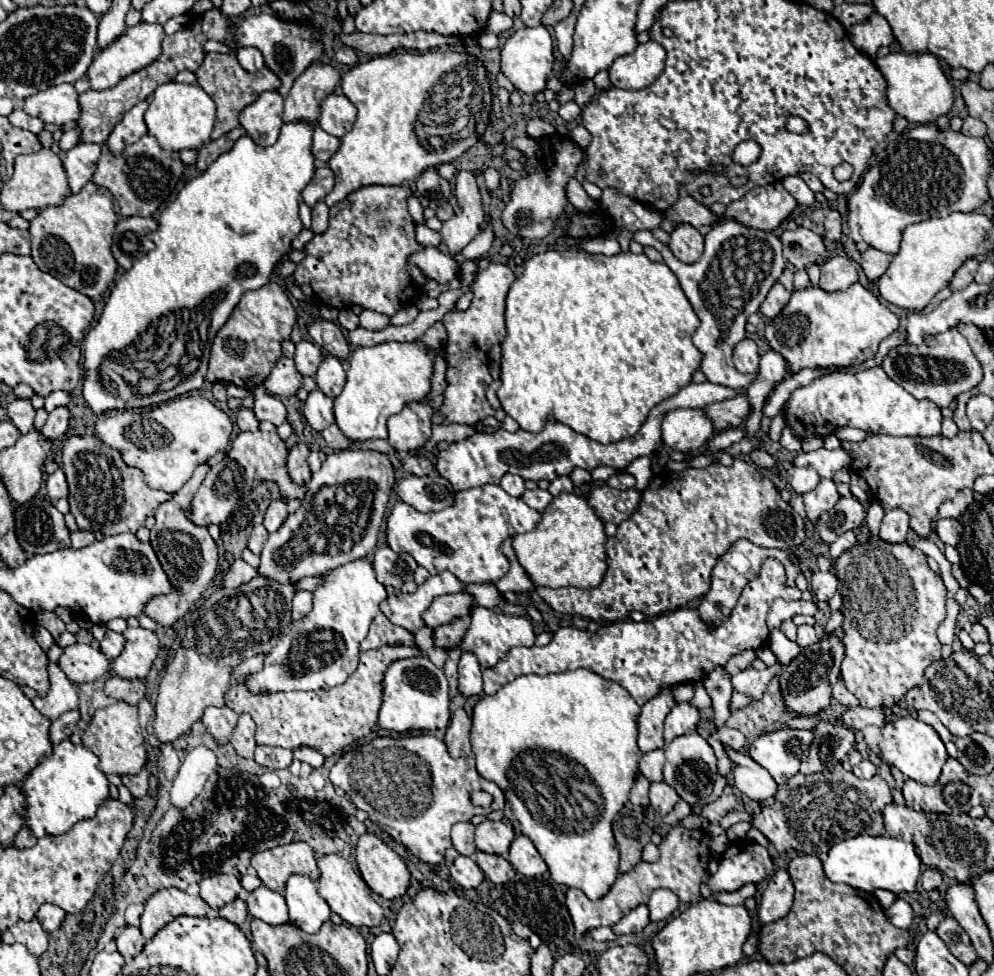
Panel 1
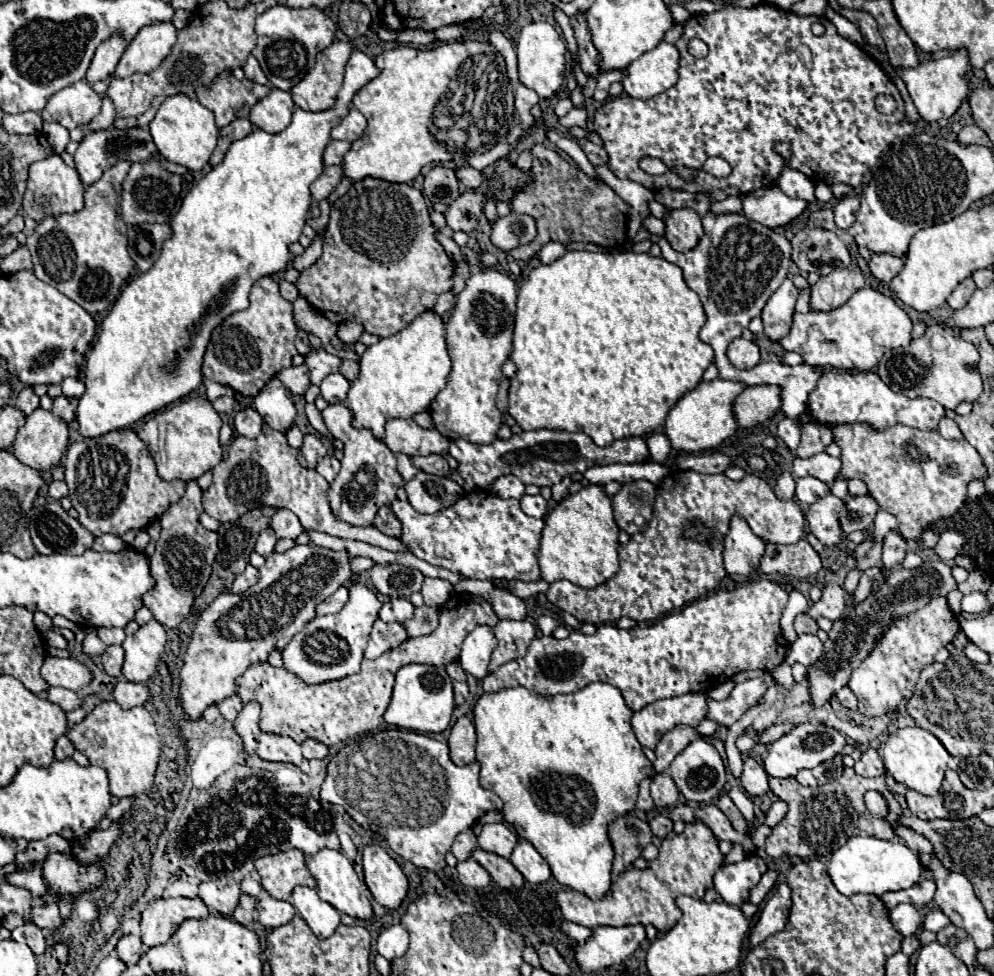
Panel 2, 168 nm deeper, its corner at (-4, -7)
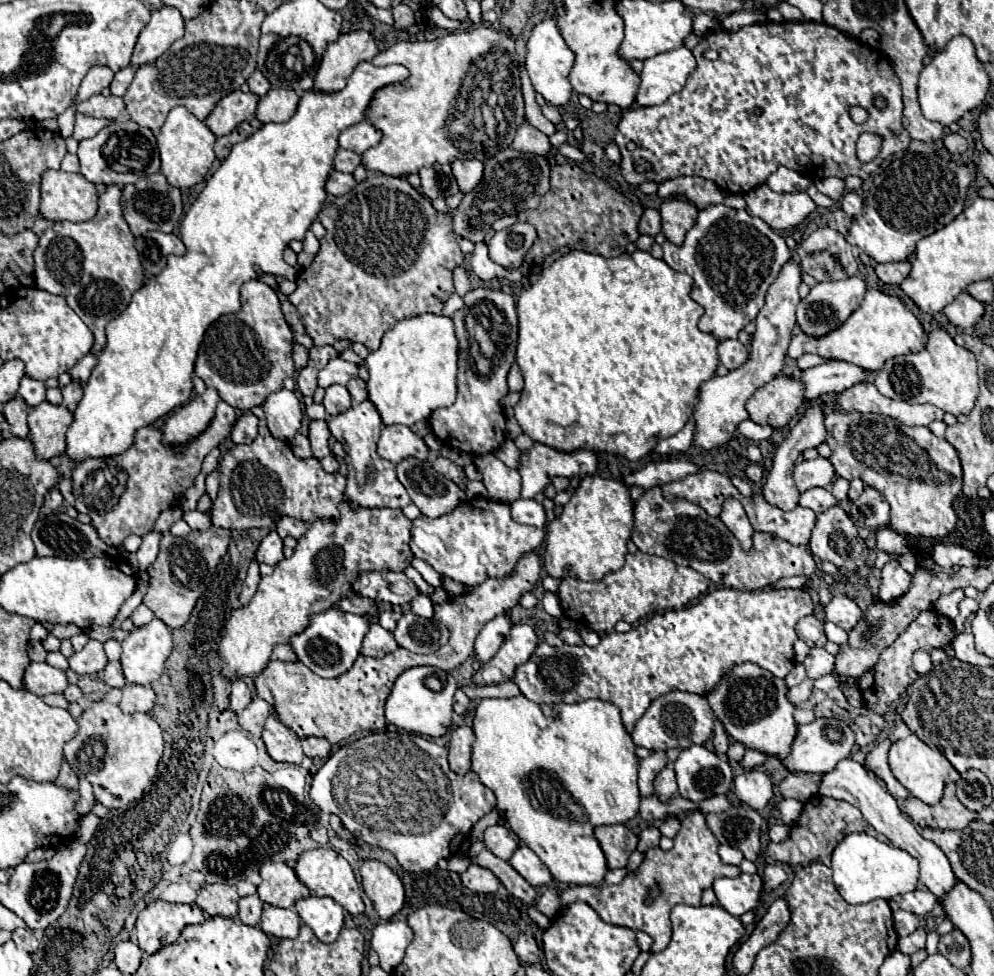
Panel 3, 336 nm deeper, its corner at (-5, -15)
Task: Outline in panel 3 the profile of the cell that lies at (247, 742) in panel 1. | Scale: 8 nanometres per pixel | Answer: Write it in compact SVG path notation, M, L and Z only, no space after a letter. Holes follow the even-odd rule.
M255 696L251 700L251 704L239 714L239 726L243 730L247 730L251 736L259 738L267 716L269 716L269 704L265 700L261 700L261 698Z

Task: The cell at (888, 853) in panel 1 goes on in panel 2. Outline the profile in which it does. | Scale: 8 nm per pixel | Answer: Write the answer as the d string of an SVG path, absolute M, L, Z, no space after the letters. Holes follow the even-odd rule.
M850 836L848 842L832 854L832 860L828 866L828 874L834 886L844 896L852 896L860 892L882 896L884 892L904 890L918 882L920 872L922 872L920 860L906 844L880 840L874 836Z

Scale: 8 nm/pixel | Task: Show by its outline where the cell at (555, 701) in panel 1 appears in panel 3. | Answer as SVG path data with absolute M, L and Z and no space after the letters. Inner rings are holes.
M525 696L485 698L475 708L473 732L473 772L477 772L481 782L495 794L497 808L505 810L509 828L537 852L557 882L575 886L601 883L608 866L593 830L599 824L623 824L631 820L637 814L641 800L637 788L637 746L621 722L619 708L603 700L543 708Z

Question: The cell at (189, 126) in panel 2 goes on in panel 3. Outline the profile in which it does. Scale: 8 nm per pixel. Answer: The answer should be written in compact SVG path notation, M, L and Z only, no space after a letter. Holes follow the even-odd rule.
M183 106L173 108L157 136L157 148L161 154L161 172L165 174L169 184L173 184L177 188L191 188L191 186L203 182L203 178L207 176L207 172L215 160L213 144L215 144L215 134L205 126L205 122L197 120Z

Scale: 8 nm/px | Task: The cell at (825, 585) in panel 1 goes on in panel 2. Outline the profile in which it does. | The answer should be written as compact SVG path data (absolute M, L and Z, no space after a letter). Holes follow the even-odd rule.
M838 584L824 586L824 594L816 602L816 608L822 616L826 616L830 620L838 620L846 610L846 592L844 592L844 588L838 586Z

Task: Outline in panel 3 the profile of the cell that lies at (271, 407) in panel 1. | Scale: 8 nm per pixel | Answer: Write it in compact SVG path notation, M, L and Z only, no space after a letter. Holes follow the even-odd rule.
M281 388L269 394L261 408L265 412L265 422L267 422L271 436L291 442L293 436L299 432L301 418L303 418L301 404L295 392Z

